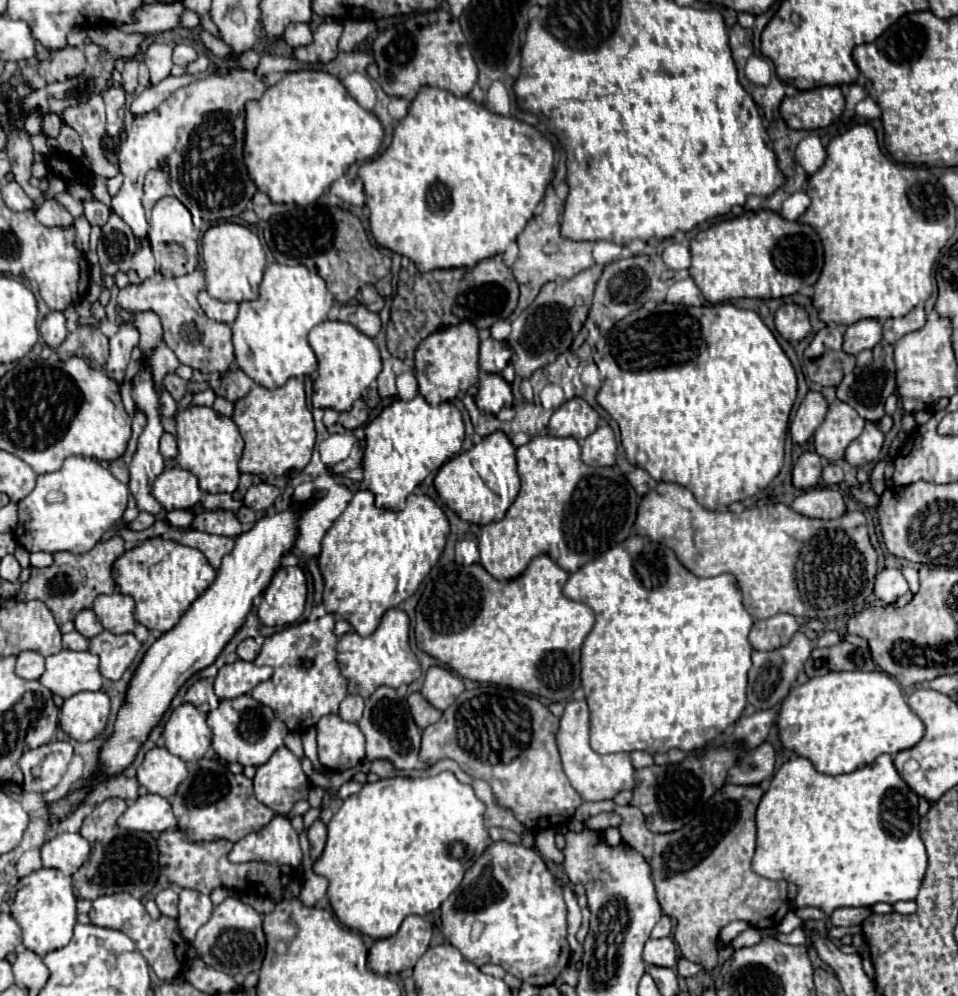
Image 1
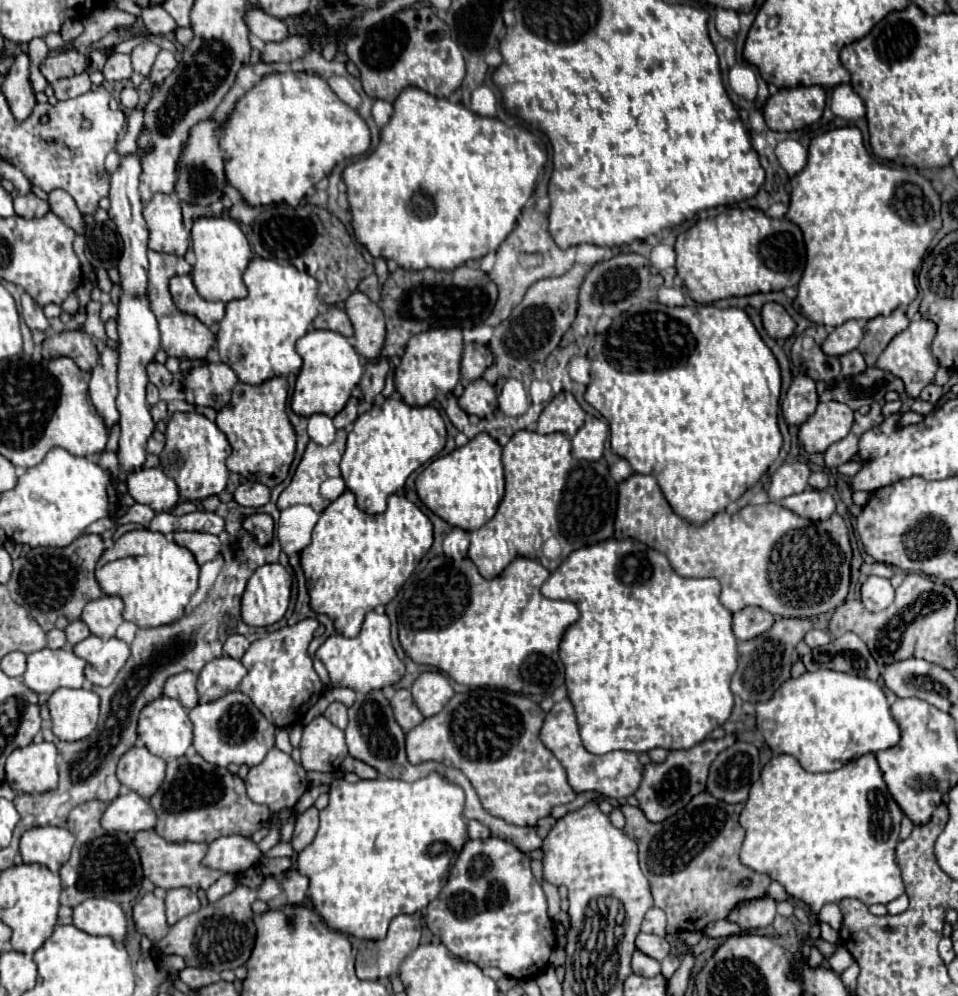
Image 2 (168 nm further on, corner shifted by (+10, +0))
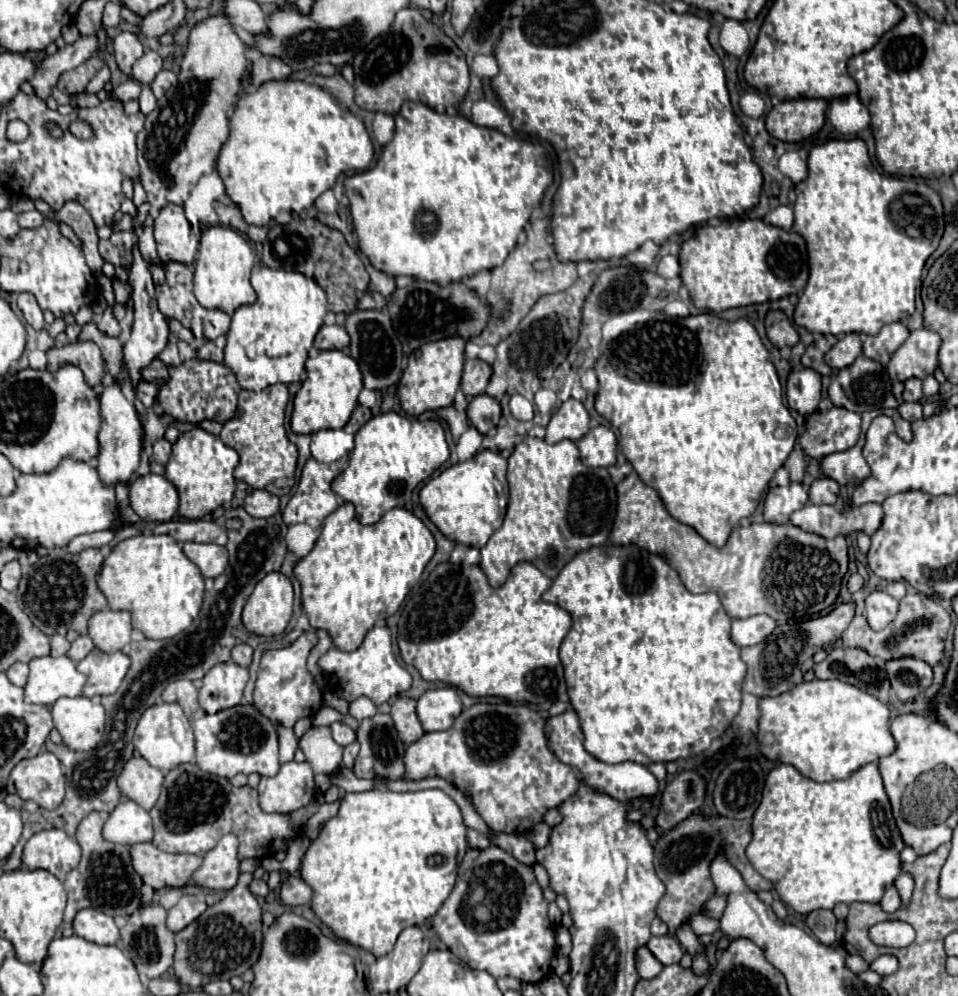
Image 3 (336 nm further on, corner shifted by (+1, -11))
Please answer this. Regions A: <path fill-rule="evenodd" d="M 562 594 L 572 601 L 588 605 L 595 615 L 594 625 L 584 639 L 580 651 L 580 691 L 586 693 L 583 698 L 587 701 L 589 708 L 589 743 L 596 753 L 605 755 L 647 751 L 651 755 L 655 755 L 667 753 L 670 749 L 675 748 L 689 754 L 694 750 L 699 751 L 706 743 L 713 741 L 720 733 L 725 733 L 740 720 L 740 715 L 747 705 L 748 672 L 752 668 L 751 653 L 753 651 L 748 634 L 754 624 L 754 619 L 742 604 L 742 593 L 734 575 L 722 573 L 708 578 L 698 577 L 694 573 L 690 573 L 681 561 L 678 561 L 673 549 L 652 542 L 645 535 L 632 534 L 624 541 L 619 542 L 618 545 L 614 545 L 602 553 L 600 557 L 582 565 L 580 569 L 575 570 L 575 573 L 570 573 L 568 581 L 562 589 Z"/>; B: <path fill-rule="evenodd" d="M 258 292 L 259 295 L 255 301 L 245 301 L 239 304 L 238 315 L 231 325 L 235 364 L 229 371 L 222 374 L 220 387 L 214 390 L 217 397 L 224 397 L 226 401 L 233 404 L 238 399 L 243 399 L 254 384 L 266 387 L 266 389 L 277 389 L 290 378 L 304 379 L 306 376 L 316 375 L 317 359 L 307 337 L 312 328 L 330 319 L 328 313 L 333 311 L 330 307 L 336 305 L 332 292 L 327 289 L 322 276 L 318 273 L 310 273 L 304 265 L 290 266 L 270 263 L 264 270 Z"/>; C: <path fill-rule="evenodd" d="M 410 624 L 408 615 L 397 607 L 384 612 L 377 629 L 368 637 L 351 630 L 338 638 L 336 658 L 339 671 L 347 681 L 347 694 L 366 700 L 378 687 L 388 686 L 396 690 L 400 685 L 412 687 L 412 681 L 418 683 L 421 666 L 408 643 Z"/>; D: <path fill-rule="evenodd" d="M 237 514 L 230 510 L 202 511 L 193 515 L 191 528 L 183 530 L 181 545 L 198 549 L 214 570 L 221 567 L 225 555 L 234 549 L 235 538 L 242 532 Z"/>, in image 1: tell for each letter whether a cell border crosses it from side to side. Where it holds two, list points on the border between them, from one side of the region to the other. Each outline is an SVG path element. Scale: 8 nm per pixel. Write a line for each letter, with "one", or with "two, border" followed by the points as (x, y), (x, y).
A: one
B: two, border (233, 366), (238, 367), (254, 383)
C: one
D: two, border (191, 528), (213, 533), (234, 538)

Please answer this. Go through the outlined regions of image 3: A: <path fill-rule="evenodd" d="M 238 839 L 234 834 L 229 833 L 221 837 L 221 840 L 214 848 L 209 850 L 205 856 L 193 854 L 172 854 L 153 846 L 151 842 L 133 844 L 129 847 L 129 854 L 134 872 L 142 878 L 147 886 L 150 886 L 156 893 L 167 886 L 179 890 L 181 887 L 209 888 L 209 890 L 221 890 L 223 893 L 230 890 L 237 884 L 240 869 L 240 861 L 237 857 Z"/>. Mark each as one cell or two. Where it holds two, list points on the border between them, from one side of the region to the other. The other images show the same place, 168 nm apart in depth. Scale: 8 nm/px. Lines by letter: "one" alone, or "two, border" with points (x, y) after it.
A: two, border (202, 856), (200, 864), (189, 876), (192, 885)

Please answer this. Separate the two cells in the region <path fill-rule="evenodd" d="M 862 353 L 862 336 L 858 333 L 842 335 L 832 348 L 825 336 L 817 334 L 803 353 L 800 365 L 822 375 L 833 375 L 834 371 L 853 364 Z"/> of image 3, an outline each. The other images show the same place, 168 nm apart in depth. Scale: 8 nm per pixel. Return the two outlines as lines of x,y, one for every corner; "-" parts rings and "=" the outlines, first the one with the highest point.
858,333
844,334
837,343
824,354
824,362
833,371
839,371
853,364
858,356
862,356
862,336
=
815,335
814,341
803,353
800,359
800,365
816,370
822,375
833,375
833,369
824,362
824,354
826,354
830,348
831,344
827,342
825,336

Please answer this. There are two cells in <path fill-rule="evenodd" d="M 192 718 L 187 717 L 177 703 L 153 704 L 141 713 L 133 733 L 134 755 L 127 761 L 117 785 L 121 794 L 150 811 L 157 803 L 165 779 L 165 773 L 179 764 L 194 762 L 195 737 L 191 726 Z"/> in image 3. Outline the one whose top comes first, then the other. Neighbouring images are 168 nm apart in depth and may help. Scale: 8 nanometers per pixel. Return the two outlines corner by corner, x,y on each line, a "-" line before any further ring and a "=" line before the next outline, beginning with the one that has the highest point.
177,703
153,704
141,713
133,733
134,751
147,760
151,766
164,773
179,764
194,762
195,737
191,726
192,718
187,717
=
135,752
117,777
117,785
123,796
150,811
157,803
164,779
162,770
151,766

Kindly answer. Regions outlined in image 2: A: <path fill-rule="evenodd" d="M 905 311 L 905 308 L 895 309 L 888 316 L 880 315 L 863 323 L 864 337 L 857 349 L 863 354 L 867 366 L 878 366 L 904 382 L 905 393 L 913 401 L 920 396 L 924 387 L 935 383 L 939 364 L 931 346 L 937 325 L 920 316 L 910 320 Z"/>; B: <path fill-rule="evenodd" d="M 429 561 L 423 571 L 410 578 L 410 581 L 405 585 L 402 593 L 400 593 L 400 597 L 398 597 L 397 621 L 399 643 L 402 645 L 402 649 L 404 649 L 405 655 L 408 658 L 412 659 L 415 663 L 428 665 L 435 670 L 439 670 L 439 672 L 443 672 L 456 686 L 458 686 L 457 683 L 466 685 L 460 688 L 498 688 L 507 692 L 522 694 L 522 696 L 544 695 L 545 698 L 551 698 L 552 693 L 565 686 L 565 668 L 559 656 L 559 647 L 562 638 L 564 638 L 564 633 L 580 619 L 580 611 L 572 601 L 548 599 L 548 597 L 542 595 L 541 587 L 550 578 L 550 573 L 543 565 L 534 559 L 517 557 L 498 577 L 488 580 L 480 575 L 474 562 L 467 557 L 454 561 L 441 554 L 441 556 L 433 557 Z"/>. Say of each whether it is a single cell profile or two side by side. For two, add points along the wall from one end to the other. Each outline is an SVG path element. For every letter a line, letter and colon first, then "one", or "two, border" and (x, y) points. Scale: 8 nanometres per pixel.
A: two, border (911, 320), (879, 353), (876, 365)
B: one

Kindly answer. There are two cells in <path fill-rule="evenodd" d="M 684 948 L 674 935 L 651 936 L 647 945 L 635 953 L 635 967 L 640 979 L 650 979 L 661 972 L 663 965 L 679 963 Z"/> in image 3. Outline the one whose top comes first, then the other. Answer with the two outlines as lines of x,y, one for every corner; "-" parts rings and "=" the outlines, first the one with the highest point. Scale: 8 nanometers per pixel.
652,935
646,946
653,953
653,956
664,965
679,963
681,957
684,956
684,948
674,935
=
640,946
635,953
635,967
640,979
650,979
661,972
664,964
661,964
647,946

